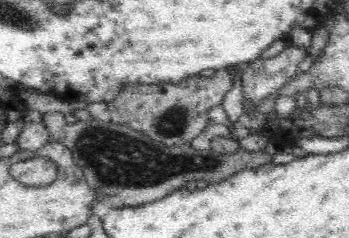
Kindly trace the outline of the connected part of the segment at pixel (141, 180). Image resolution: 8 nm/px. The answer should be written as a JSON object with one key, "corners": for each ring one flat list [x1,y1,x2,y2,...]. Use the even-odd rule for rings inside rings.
{"corners":[[47,112,42,121,51,133,50,141,61,142,72,151,75,163,82,167,87,183,97,192,95,213,102,218,110,209,141,205,143,202,155,201,173,191,184,187,189,181,203,179,208,184,223,181,233,174,247,169,265,165,271,161,271,154,265,151,243,151,237,149,233,154,213,152,211,147,204,151,194,149,190,144,167,147,159,141,147,137,143,132,137,131,128,125,113,123,107,117,77,121,74,124,65,122,63,113]]}

